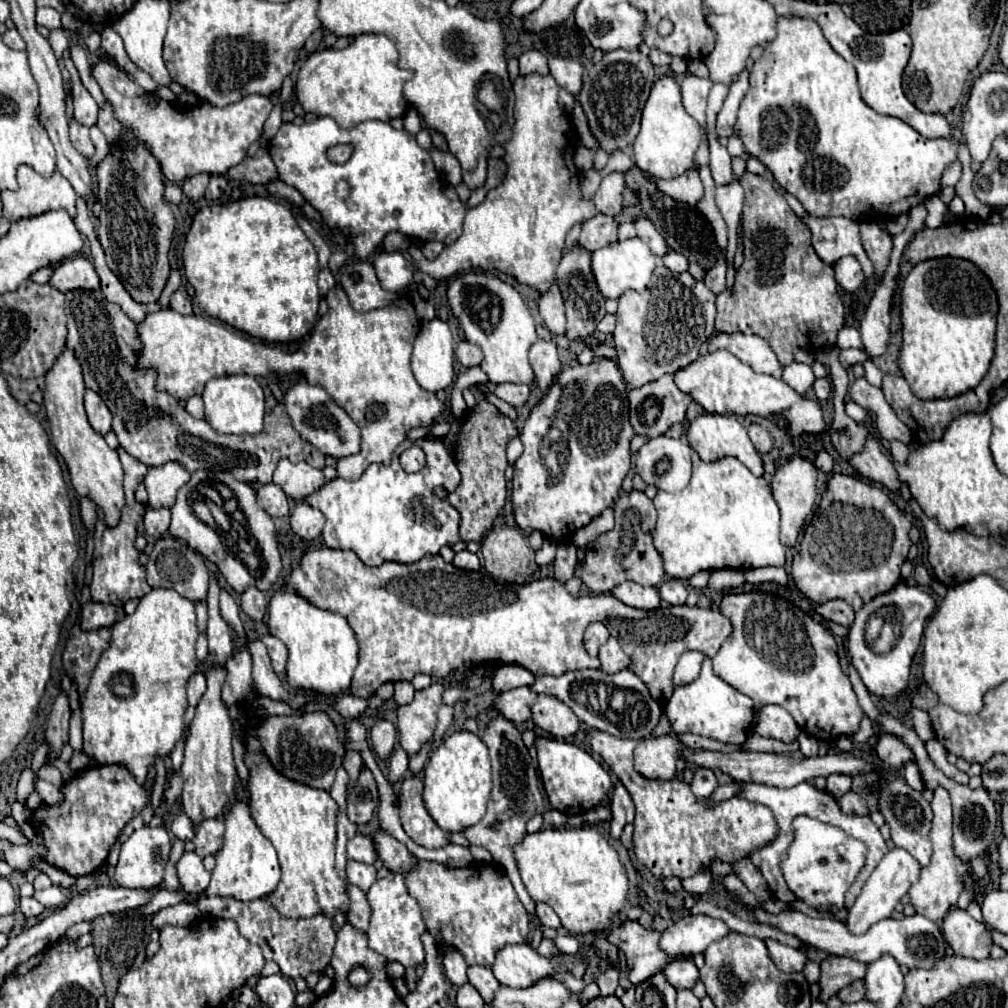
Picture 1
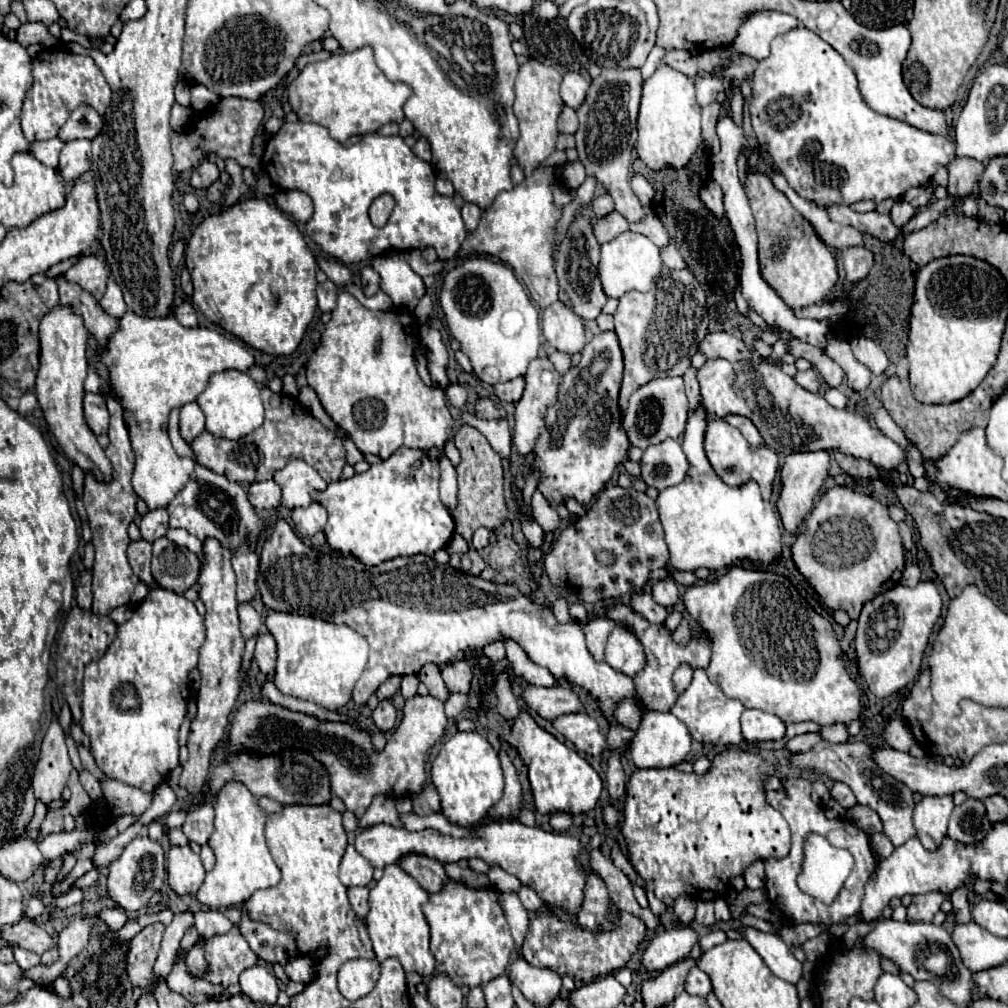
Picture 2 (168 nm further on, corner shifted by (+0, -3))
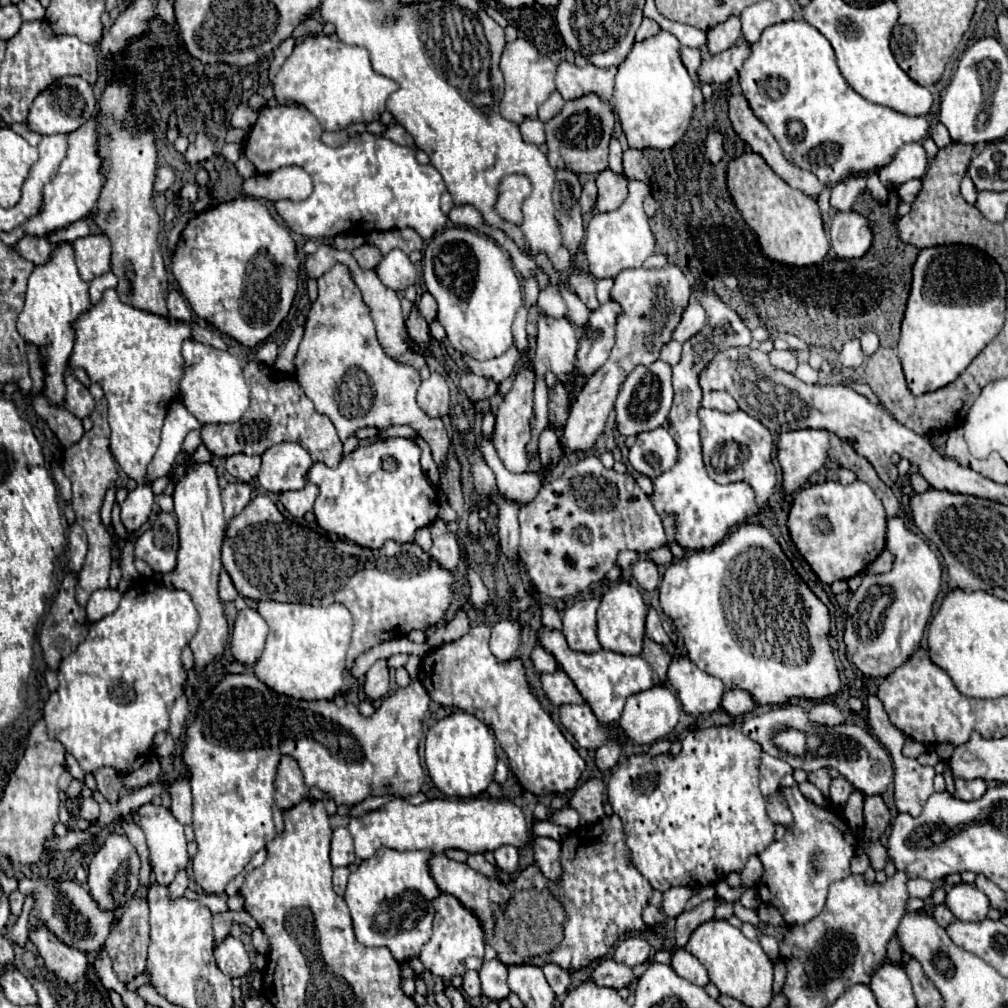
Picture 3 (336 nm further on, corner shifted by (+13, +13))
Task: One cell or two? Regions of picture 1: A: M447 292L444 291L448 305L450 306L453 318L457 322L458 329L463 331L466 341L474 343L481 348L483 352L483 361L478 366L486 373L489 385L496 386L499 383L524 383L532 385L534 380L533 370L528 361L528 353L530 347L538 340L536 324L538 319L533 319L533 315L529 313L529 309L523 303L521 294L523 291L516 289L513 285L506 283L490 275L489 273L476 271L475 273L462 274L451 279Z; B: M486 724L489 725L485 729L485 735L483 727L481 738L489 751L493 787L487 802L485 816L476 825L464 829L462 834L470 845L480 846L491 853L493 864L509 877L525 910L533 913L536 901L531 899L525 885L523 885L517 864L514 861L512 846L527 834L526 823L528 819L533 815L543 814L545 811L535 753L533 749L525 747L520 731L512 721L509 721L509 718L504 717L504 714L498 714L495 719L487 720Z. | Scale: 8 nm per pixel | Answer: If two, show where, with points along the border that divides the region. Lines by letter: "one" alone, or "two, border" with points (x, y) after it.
A: one
B: one

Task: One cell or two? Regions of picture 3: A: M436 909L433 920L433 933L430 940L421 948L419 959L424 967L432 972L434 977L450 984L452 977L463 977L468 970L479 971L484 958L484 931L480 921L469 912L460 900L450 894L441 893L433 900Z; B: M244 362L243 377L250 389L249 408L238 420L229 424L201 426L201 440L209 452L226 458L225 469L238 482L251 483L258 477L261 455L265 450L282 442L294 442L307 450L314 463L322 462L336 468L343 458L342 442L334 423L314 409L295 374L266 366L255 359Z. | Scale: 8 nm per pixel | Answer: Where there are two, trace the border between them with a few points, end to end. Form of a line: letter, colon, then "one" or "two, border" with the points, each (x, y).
A: one
B: two, border (260, 455), (237, 451), (225, 457)

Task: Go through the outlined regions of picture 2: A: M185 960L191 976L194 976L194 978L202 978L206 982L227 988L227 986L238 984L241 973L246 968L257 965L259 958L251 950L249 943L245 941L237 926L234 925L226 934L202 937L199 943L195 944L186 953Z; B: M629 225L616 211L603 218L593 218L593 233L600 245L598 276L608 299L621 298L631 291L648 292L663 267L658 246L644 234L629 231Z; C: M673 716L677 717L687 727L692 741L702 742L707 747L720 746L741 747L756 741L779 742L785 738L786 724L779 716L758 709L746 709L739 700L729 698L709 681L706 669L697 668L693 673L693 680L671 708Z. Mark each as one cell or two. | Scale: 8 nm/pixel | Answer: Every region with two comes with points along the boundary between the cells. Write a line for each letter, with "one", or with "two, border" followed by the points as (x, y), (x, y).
A: two, border (199, 943), (203, 946), (203, 956), (207, 963), (202, 969), (200, 977)
B: two, border (628, 231), (625, 230), (613, 239), (600, 245)
C: two, border (745, 708), (740, 715), (740, 728), (745, 743)

